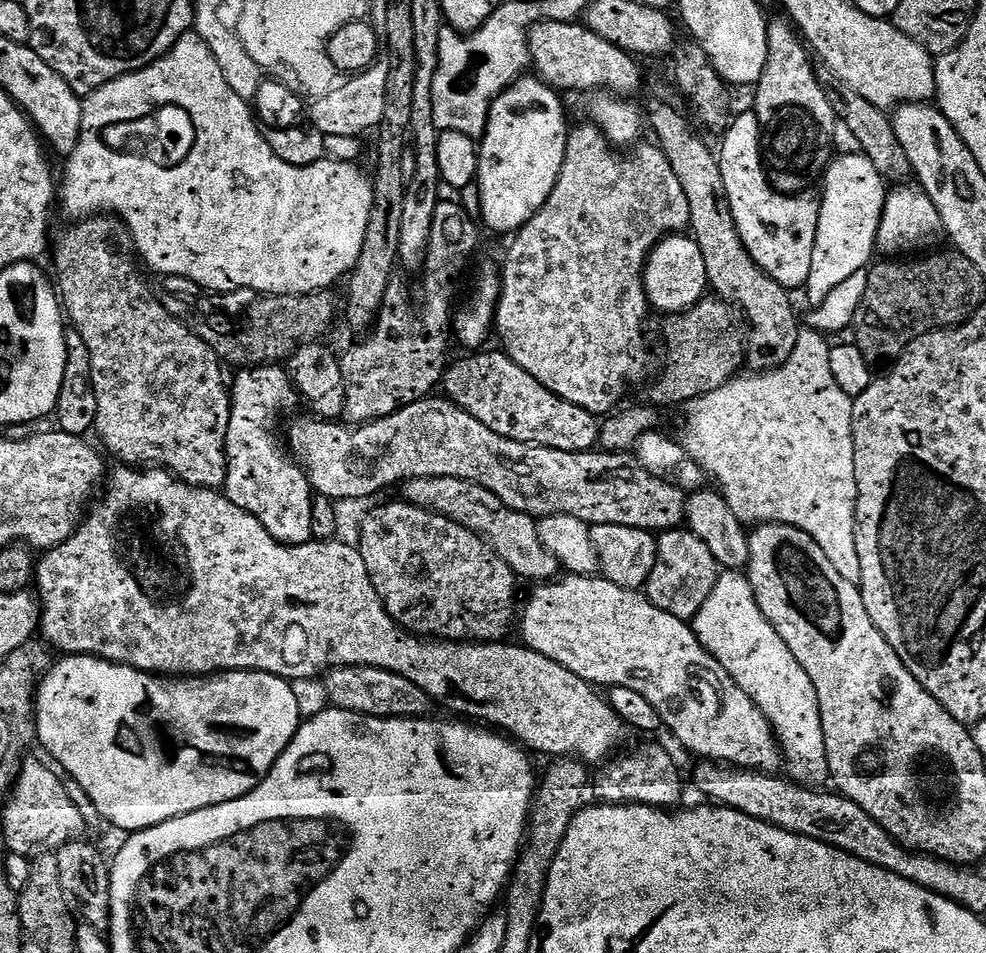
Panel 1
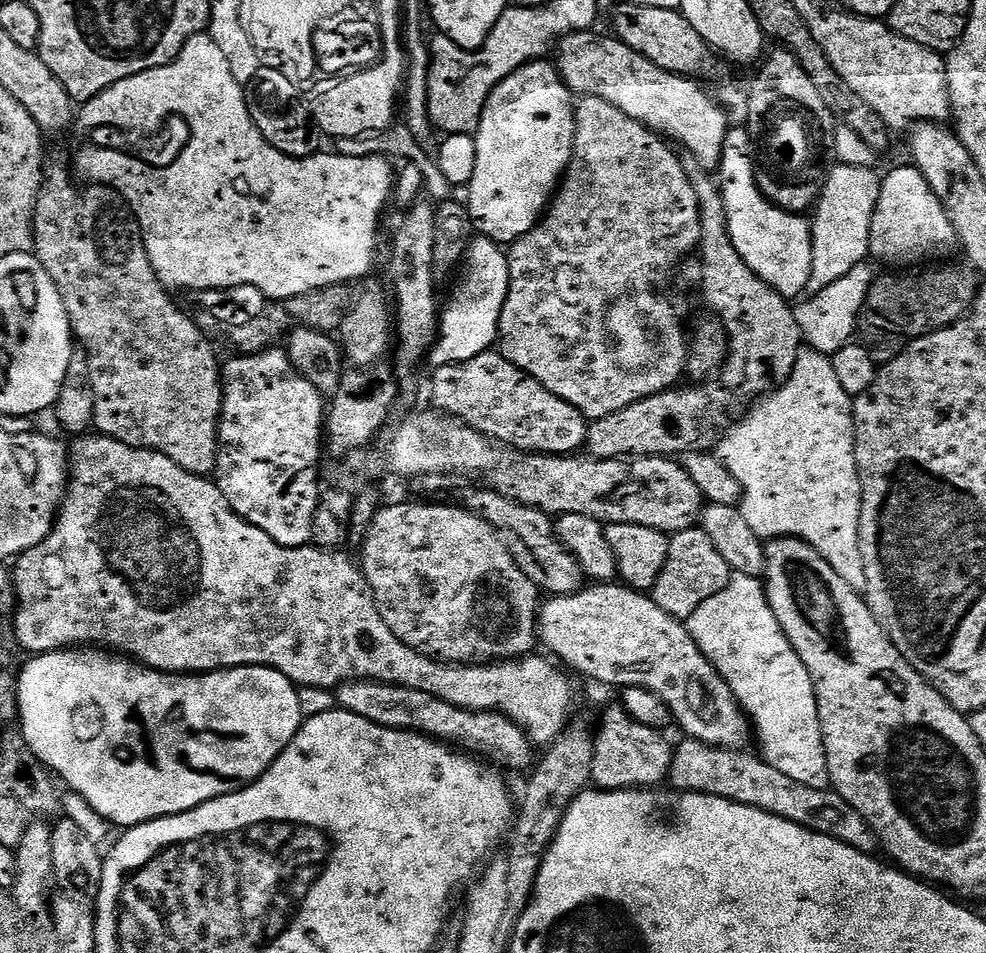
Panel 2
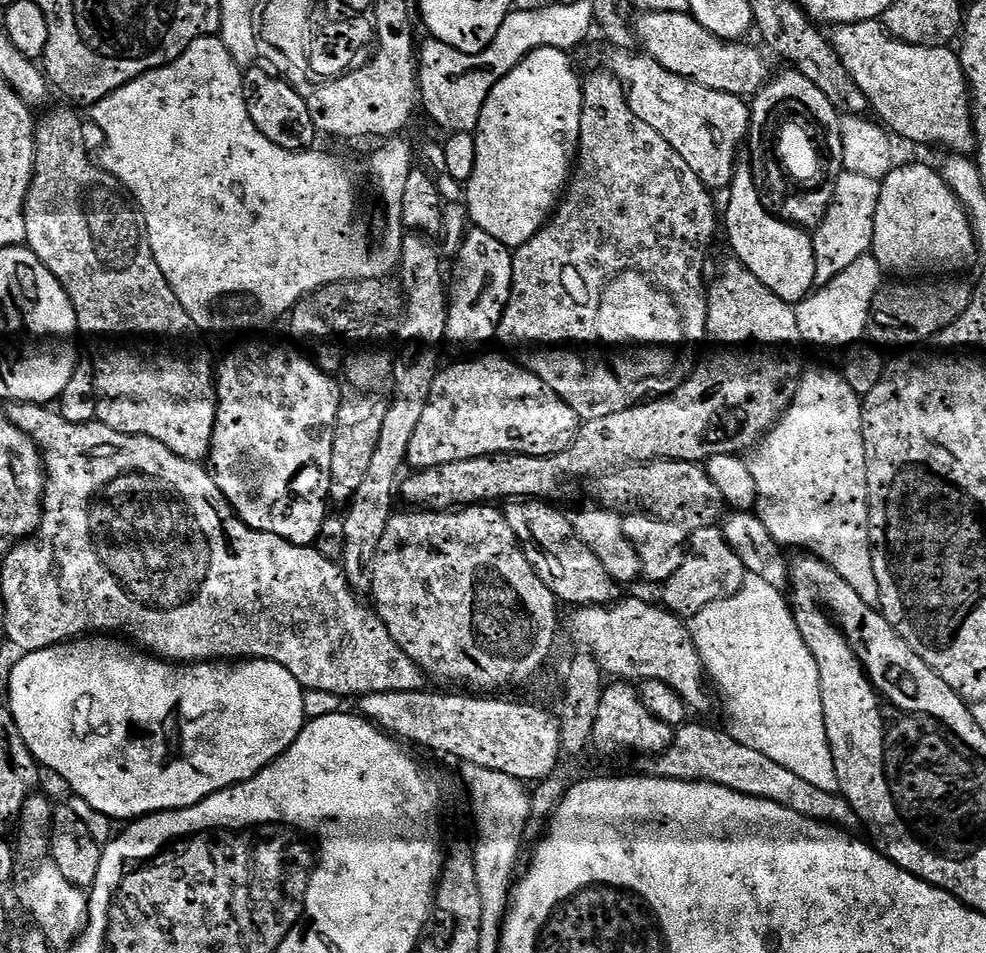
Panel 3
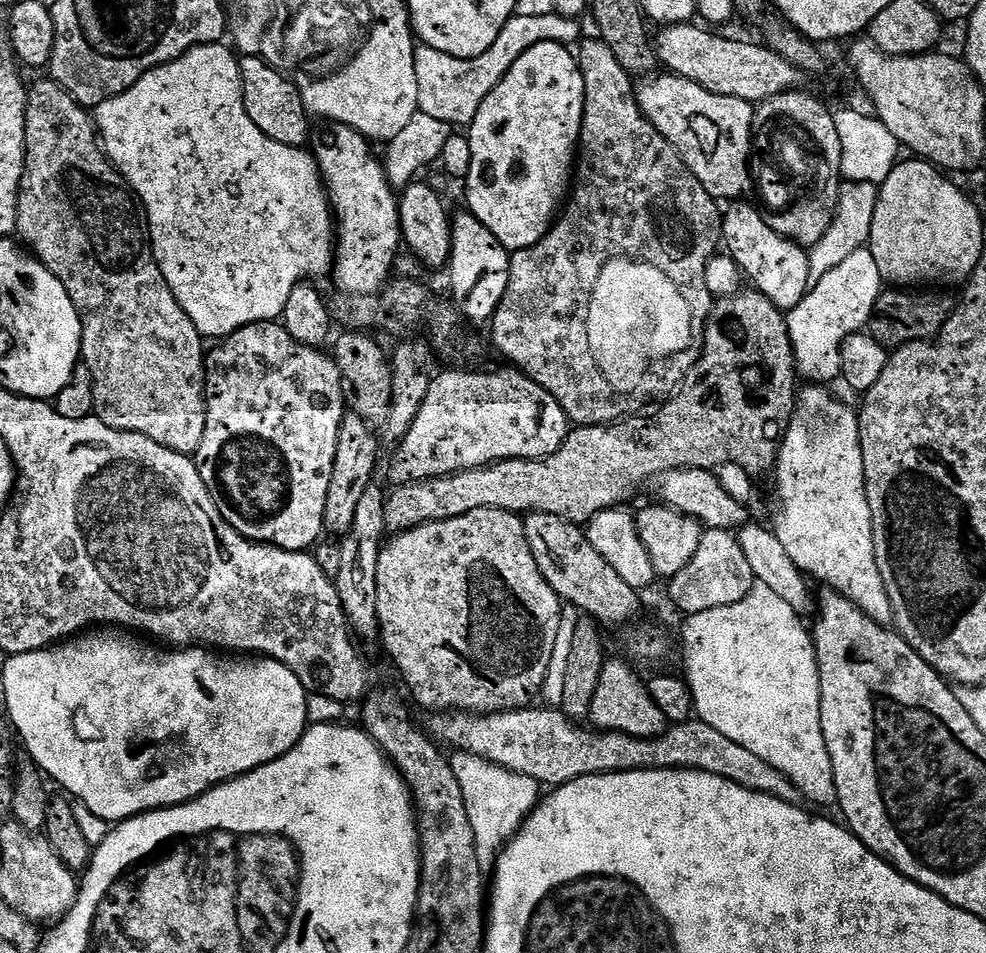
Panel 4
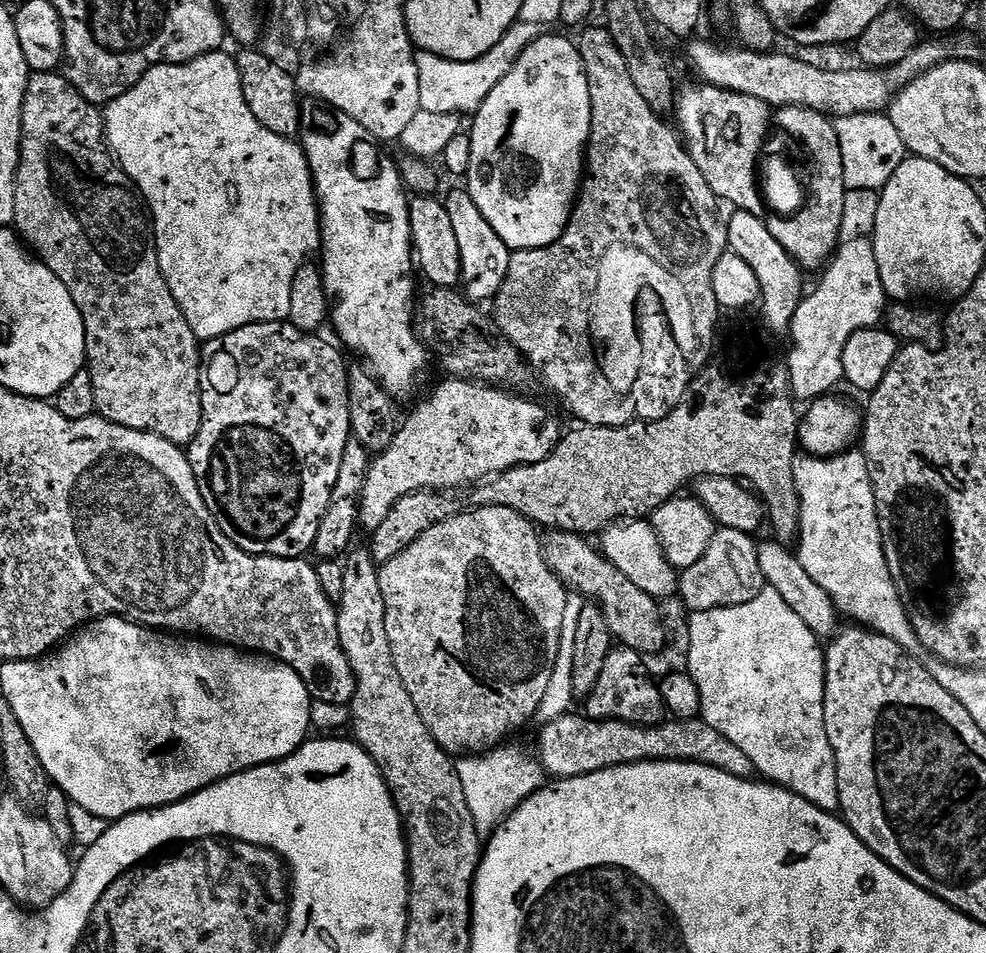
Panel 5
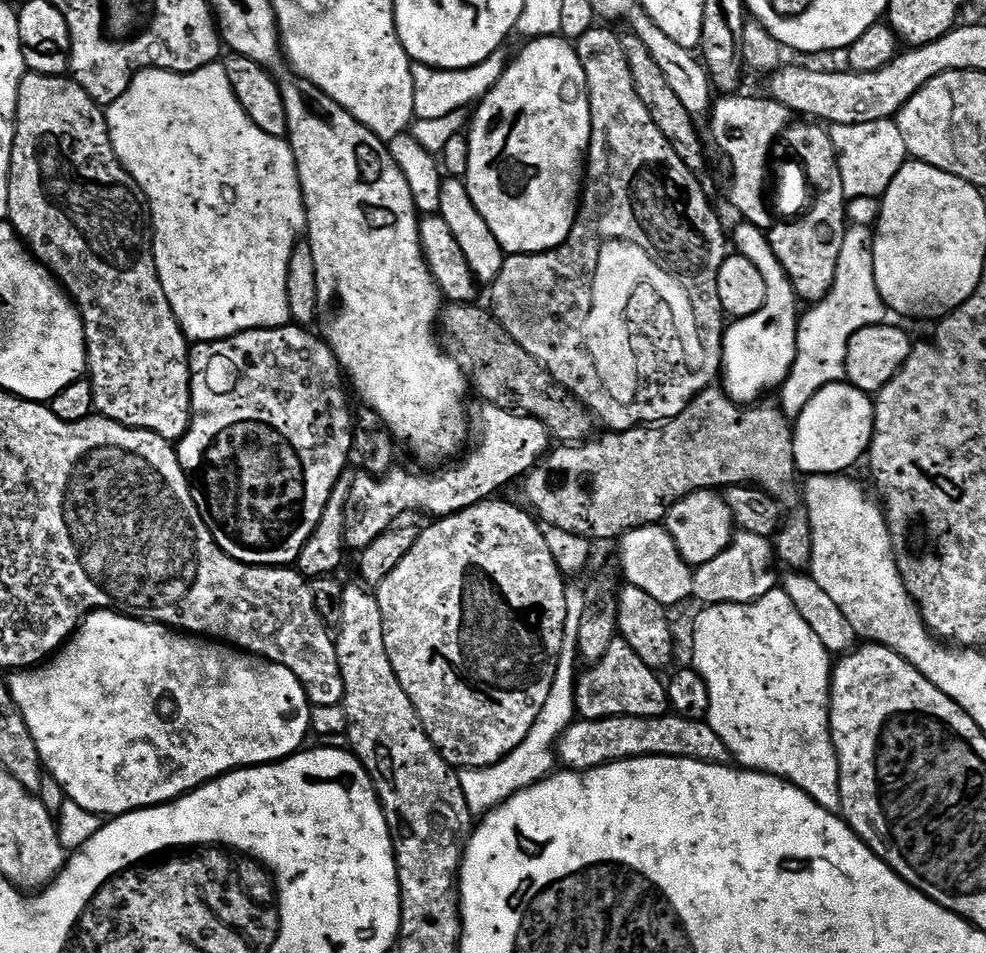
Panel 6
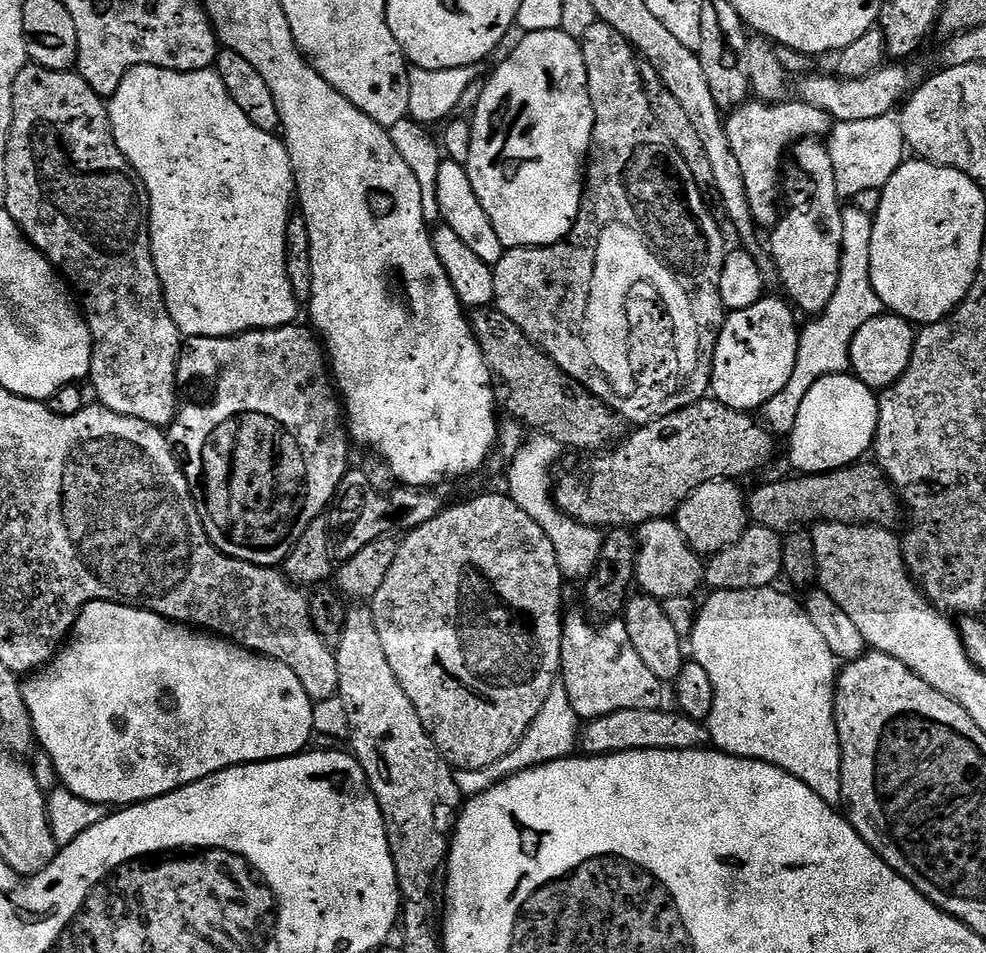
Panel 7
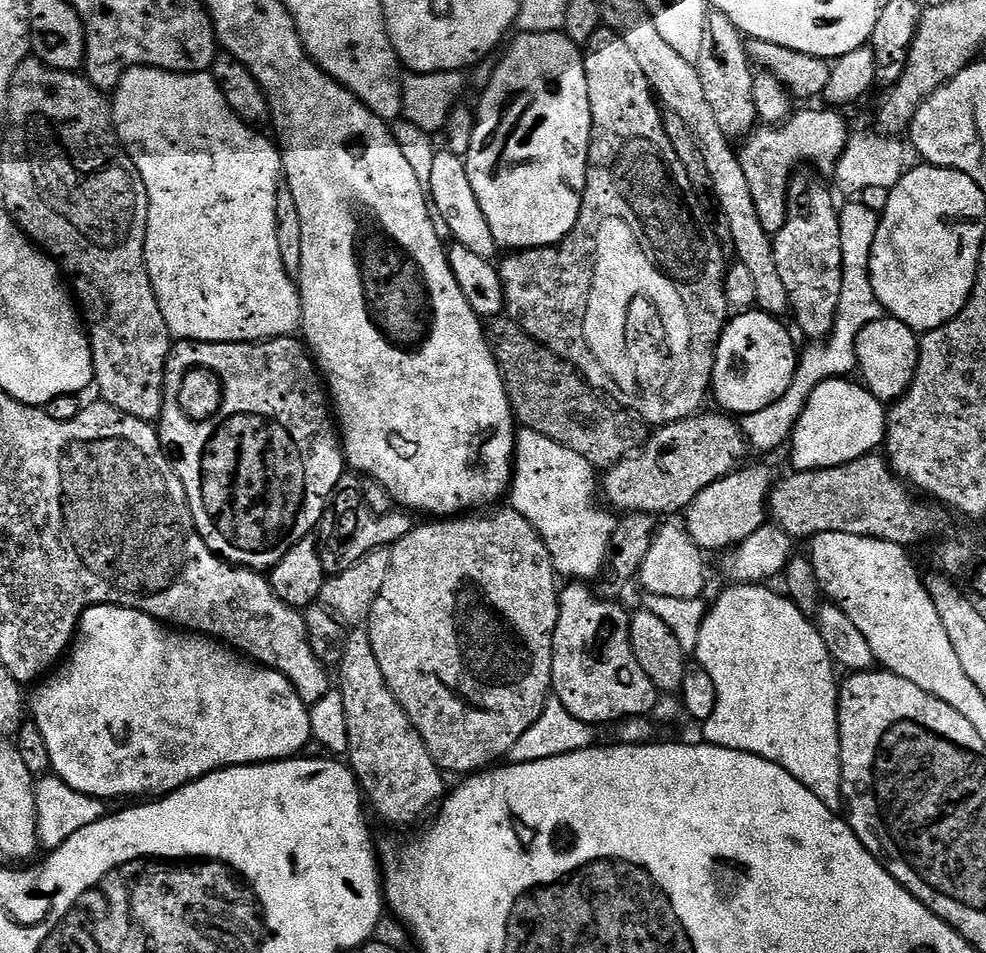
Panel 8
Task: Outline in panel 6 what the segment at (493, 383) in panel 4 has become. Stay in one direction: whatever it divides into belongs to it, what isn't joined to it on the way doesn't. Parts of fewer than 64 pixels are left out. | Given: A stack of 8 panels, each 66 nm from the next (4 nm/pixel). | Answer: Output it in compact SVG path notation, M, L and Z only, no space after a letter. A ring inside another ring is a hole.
M480 402L477 405L470 412L470 432L474 442L476 438L476 445L472 449L469 447L457 464L441 472L432 472L429 476L400 466L393 466L384 476L353 475L350 498L344 507L344 543L349 549L363 550L370 546L378 534L407 517L404 516L407 512L425 512L432 516L428 518L443 518L480 504L483 500L493 499L503 493L500 491L507 484L514 483L516 479L517 483L544 459L550 448L550 437L546 426L542 426L538 418L525 416L519 410L499 408L497 404Z

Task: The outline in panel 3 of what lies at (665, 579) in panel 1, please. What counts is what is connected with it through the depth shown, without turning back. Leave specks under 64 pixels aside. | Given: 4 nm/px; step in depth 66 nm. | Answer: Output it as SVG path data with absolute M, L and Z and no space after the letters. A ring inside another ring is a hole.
M716 526L699 528L687 537L684 560L662 585L663 607L673 616L697 616L702 609L710 606L710 602L718 602L722 598L733 596L742 586L745 575L744 564L725 542L723 531Z

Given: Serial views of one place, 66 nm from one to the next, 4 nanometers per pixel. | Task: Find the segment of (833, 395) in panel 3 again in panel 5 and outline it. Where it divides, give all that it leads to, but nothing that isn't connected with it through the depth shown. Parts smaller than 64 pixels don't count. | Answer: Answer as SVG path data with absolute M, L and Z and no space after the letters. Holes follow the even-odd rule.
M845 450L837 456L820 459L807 454L796 458L792 463L792 474L796 493L800 499L800 531L798 533L798 555L802 562L802 570L830 594L837 609L849 616L849 621L863 626L867 631L876 632L880 636L890 638L898 646L902 646L909 654L921 651L918 638L900 601L898 590L890 578L890 570L886 566L884 543L878 526L876 499L870 482L870 470L863 451Z

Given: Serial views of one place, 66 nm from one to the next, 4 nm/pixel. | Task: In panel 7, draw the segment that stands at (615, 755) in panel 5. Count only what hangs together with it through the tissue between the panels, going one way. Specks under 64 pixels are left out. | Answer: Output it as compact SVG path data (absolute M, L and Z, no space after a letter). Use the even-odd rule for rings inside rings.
M620 710L597 720L587 721L580 733L579 747L589 756L609 756L615 752L634 750L691 752L703 749L709 743L708 730L703 723L692 720L676 710L664 711Z

